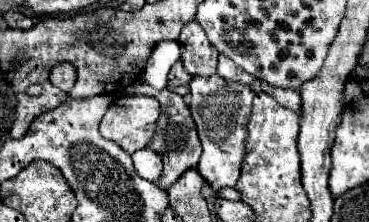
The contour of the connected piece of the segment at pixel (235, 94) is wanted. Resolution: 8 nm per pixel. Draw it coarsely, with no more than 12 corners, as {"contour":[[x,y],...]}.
{"contour":[[190,81],[202,141],[198,173],[234,187],[244,159],[252,87]]}

